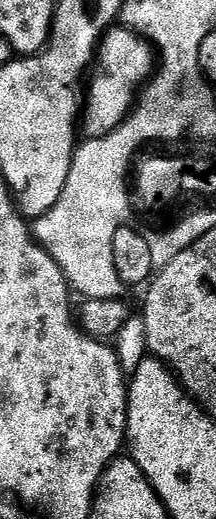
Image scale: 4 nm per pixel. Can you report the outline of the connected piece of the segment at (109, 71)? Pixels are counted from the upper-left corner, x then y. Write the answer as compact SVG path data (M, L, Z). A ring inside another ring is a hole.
M125 26L111 27L98 46L92 75L88 80L88 91L84 96L84 111L80 116L80 124L83 129L86 127L85 135L90 138L106 136L122 124L130 115L139 92L155 71L156 53L150 41L143 40L137 32L131 32Z

